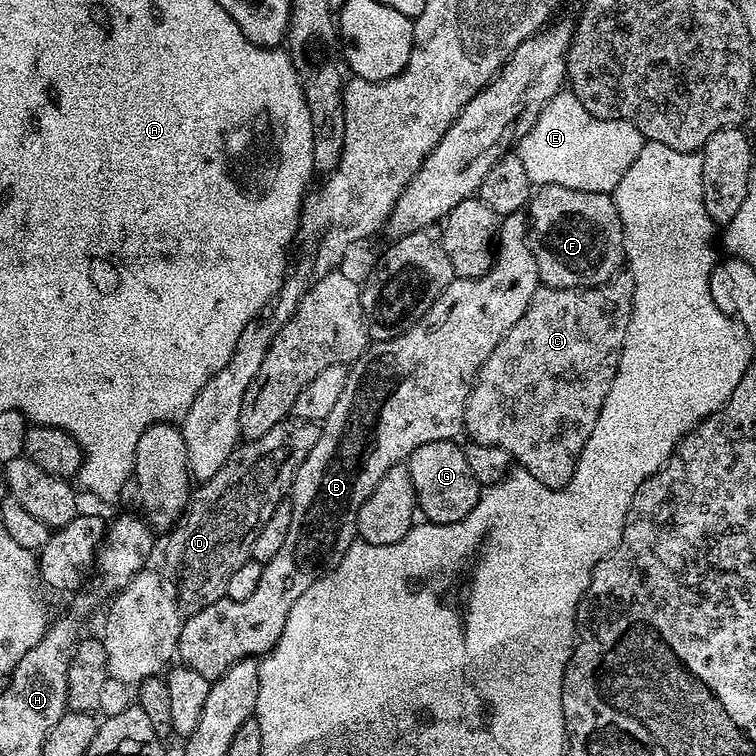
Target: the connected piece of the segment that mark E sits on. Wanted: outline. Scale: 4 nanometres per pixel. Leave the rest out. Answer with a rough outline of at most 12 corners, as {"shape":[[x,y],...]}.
{"shape":[[572,91],[516,154],[534,186],[610,194],[641,152],[632,123]]}

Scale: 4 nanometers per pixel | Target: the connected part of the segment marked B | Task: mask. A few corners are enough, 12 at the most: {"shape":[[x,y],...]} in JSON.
{"shape":[[528,217],[352,361],[250,598],[181,623],[213,681],[263,657],[357,539],[382,474],[456,440],[539,287]]}

